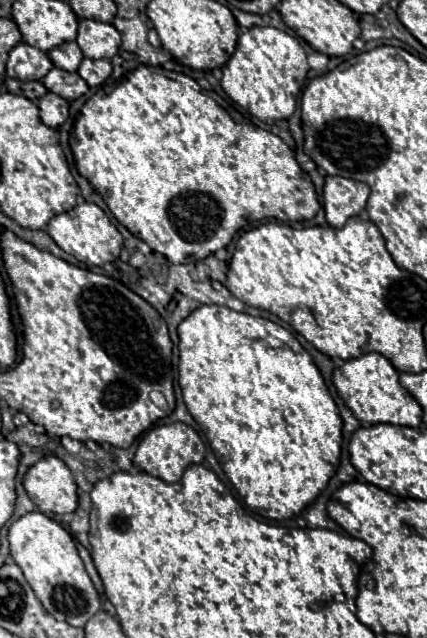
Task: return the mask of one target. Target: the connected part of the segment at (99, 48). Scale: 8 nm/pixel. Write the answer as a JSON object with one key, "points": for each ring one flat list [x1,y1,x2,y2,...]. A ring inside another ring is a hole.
{"points":[[93,19,79,21,77,45,89,59,111,59,119,49,121,35,111,23,101,23]]}

